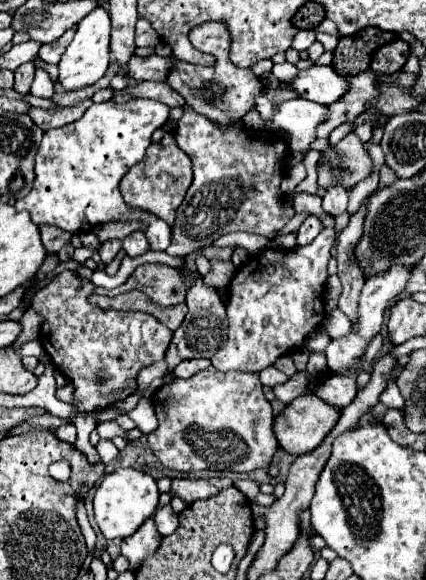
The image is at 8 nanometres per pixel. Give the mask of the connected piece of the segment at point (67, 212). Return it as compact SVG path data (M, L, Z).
M130 99L126 103L106 101L106 103L90 105L86 109L86 113L82 115L82 119L78 119L70 125L46 131L44 139L40 143L40 149L36 153L34 187L24 199L16 201L16 211L28 211L36 225L54 225L54 227L66 229L70 233L90 231L90 229L96 229L96 227L112 223L112 221L136 221L146 227L146 239L148 239L150 249L166 251L166 247L172 239L170 225L162 219L156 219L156 215L152 215L144 209L130 207L120 193L120 179L128 173L128 169L132 165L136 165L144 157L144 153L150 145L152 133L162 123L168 121L168 115L170 115L170 107L160 101L152 101L152 99Z

